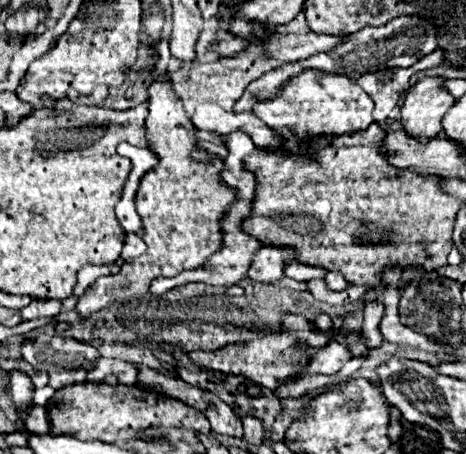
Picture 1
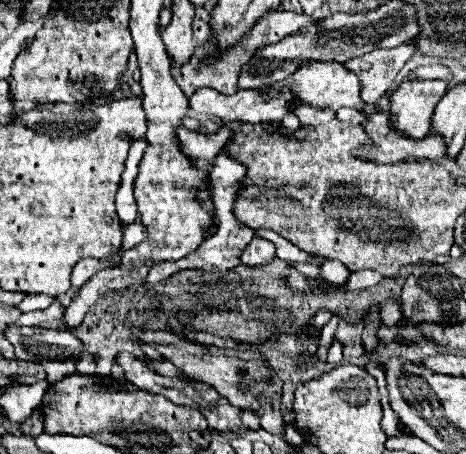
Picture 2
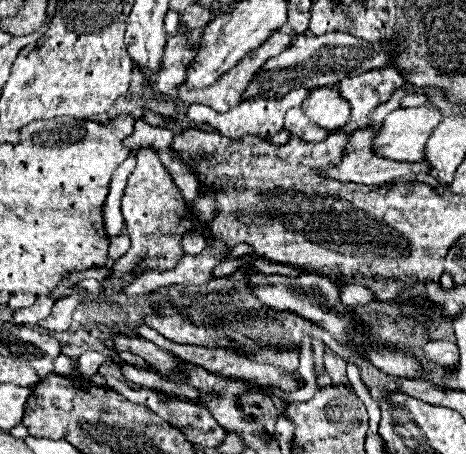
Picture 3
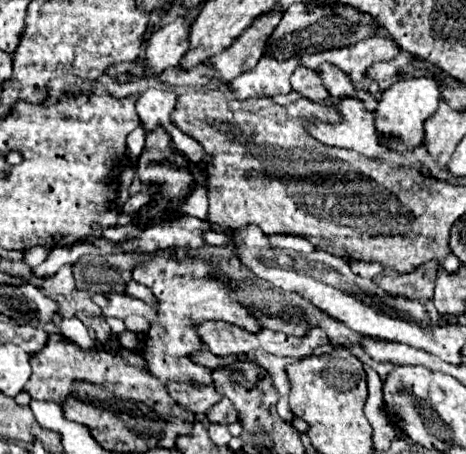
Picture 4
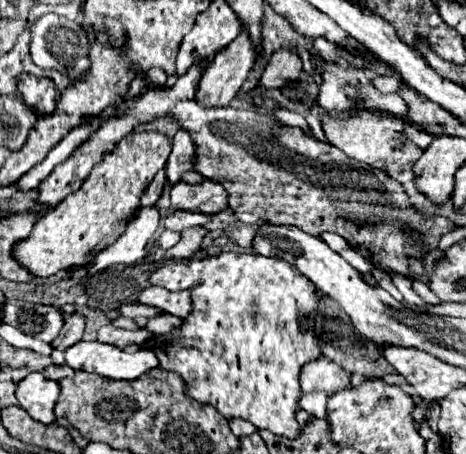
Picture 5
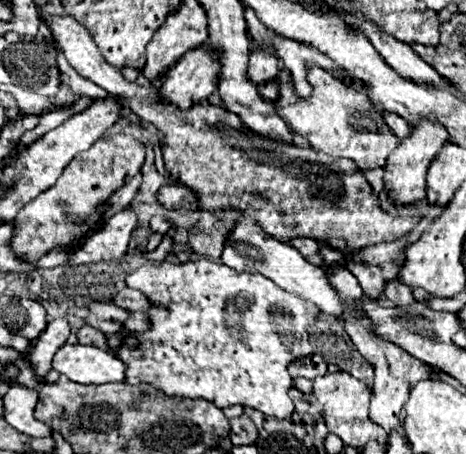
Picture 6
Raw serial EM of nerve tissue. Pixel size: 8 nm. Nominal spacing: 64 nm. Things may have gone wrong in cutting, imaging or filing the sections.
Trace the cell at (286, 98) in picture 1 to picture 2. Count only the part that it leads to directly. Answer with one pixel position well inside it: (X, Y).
(329, 86)

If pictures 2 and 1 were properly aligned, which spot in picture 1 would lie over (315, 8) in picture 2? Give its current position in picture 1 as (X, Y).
(321, 31)

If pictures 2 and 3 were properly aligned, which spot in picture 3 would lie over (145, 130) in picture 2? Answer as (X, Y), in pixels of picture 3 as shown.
(138, 142)

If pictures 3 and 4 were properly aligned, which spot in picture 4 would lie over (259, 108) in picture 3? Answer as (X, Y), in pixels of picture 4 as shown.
(266, 73)

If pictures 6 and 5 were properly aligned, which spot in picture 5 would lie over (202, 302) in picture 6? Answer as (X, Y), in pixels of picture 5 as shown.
(223, 292)

